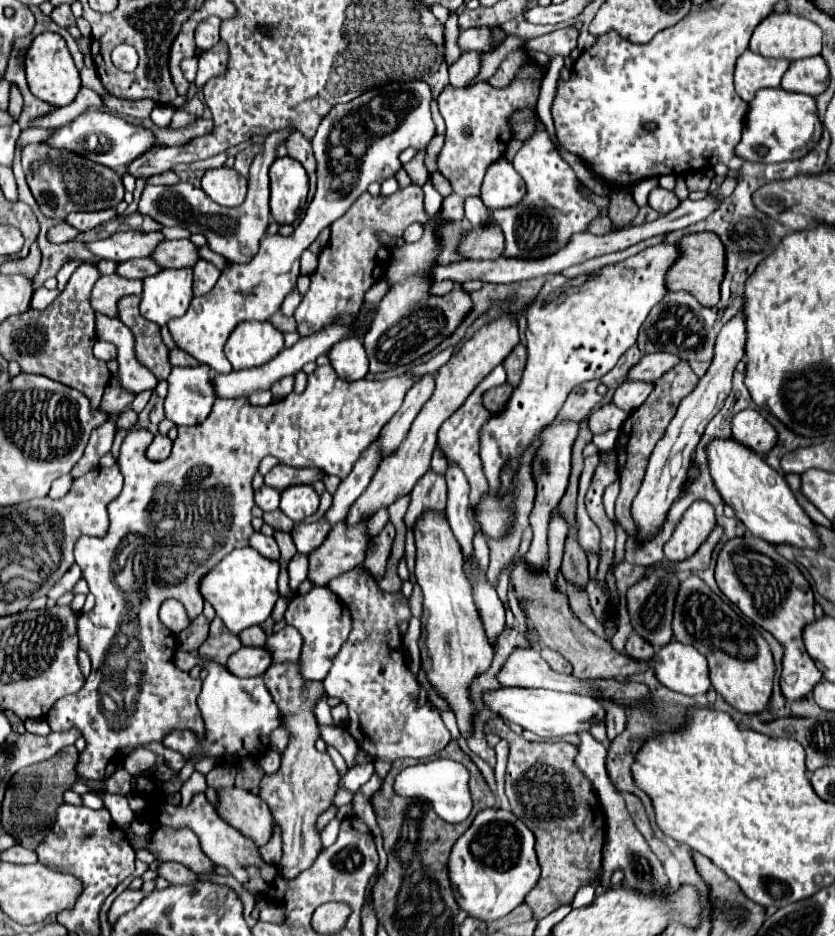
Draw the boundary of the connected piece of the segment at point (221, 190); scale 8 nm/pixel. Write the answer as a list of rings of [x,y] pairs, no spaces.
[[[231,168],[207,170],[201,179],[202,190],[221,206],[239,206],[247,196],[247,180]]]

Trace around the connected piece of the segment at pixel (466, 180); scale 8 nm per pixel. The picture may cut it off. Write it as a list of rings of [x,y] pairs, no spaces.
[[[525,62],[517,78],[503,90],[493,88],[487,82],[479,82],[471,88],[457,88],[457,90],[447,86],[441,92],[437,102],[439,102],[439,112],[447,124],[447,136],[445,136],[445,146],[439,154],[439,170],[453,186],[453,194],[443,200],[443,218],[461,220],[465,198],[479,196],[487,168],[505,154],[507,142],[511,140],[511,128],[507,122],[509,116],[515,110],[537,104],[539,82],[529,78],[543,78],[543,76],[545,76],[543,68],[535,66],[533,62]]]

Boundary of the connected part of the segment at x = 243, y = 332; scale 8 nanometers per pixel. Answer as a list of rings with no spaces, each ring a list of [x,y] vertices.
[[[241,322],[225,344],[233,370],[263,366],[283,350],[283,334],[271,322]]]

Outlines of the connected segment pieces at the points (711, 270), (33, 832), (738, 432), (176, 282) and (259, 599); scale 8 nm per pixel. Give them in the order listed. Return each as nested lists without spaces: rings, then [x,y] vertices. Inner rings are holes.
[[[699,232],[685,236],[679,242],[679,246],[681,246],[681,256],[667,272],[667,288],[673,292],[679,290],[689,292],[691,296],[697,298],[701,306],[715,306],[719,302],[719,286],[725,270],[725,250],[721,238],[713,232]]]
[[[69,746],[69,748],[63,748],[59,754],[55,754],[55,758],[35,766],[27,766],[13,774],[9,788],[5,792],[1,822],[5,832],[9,834],[15,832],[21,846],[35,850],[35,846],[43,842],[43,836],[47,836],[47,832],[55,824],[55,810],[61,804],[65,804],[63,792],[71,790],[71,786],[77,782],[77,770],[75,770],[77,760],[79,760],[77,748]],[[57,772],[59,772],[59,778],[57,778]]]
[[[747,408],[731,420],[731,432],[737,442],[749,446],[757,454],[769,452],[777,442],[775,428],[755,410]]]
[[[163,270],[143,280],[145,296],[141,294],[141,316],[165,326],[169,320],[179,318],[187,312],[193,300],[193,270]]]
[[[237,548],[227,554],[199,584],[201,596],[209,602],[215,614],[223,620],[223,624],[233,632],[239,634],[245,628],[263,624],[279,598],[277,592],[277,578],[279,578],[279,564],[275,560],[263,558],[259,552],[247,548]]]

